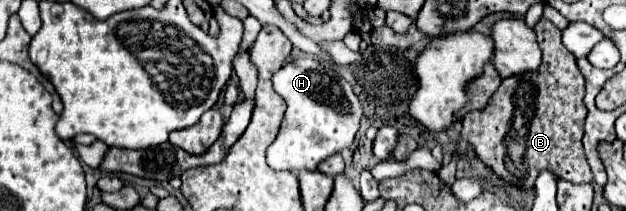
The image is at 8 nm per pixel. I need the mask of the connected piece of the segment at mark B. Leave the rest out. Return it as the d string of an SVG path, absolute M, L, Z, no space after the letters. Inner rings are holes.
M541 17L541 21L535 25L535 33L537 33L537 43L543 51L543 63L539 67L539 73L523 73L523 75L503 79L503 83L499 85L499 89L495 91L495 95L491 97L489 105L483 111L475 109L475 111L469 111L463 117L461 139L467 141L473 147L475 155L495 175L499 175L503 181L507 181L509 185L513 185L521 191L531 191L533 185L535 185L535 179L545 169L551 171L555 177L565 179L569 183L591 183L593 173L591 173L591 167L587 163L583 143L581 143L583 121L585 121L585 115L587 115L587 109L583 105L583 95L585 95L583 75L577 69L575 57L561 43L561 31L551 21ZM511 125L513 125L513 163L511 163L513 167L507 167L507 163L505 163L505 157L507 157L505 137L507 137Z

